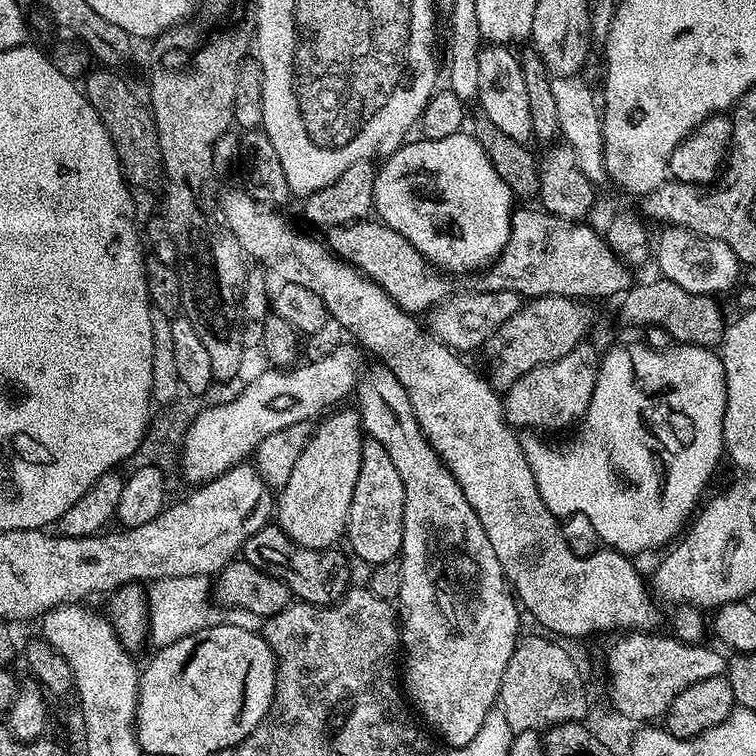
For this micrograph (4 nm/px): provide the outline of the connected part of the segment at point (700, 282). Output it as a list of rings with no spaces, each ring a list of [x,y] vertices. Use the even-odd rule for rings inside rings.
[[[664,226],[661,229],[660,237],[654,240],[654,260],[656,256],[659,275],[663,279],[674,281],[682,286],[682,290],[690,290],[690,294],[703,296],[716,296],[737,287],[742,276],[742,265],[734,250],[726,246],[726,242],[699,236],[697,232],[690,232],[686,228]]]

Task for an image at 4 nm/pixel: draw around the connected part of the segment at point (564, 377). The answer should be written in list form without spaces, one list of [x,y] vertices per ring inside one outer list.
[[[583,342],[561,360],[539,365],[508,388],[503,397],[504,415],[513,429],[564,428],[567,424],[574,423],[579,416],[580,419],[587,417],[601,361],[598,352],[596,356],[589,344]]]

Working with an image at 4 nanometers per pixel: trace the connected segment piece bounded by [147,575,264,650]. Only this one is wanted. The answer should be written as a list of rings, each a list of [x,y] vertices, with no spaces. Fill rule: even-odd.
[[[182,575],[167,576],[164,579],[155,580],[147,589],[148,594],[148,615],[149,615],[149,641],[153,643],[155,649],[165,648],[173,645],[190,634],[200,630],[212,629],[216,625],[230,624],[241,627],[242,630],[260,632],[263,627],[264,618],[260,615],[243,610],[241,607],[228,607],[215,604],[213,596],[214,582],[211,577],[206,575]]]

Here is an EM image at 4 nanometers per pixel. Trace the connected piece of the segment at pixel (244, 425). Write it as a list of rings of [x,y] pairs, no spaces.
[[[344,342],[326,358],[308,360],[291,370],[267,370],[252,381],[249,379],[233,401],[201,407],[178,448],[181,474],[192,486],[207,484],[234,465],[247,461],[270,434],[278,434],[278,430],[294,426],[294,422],[315,421],[336,406],[331,404],[347,396],[349,399],[362,375],[360,356],[361,349],[355,343]]]

